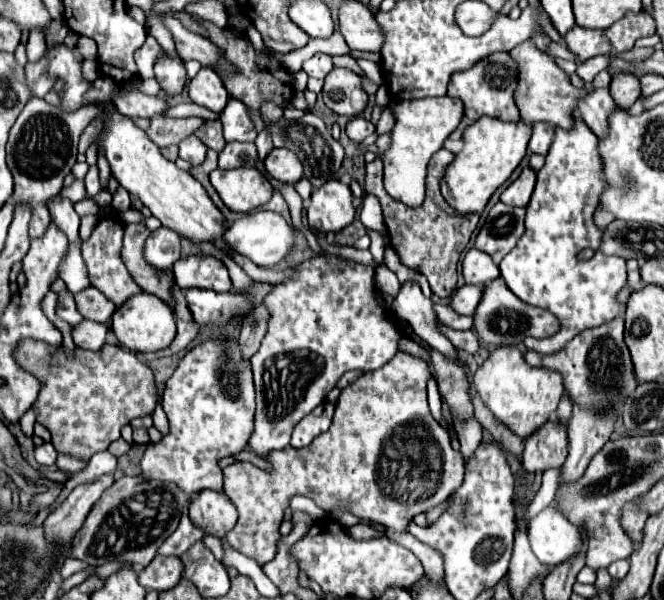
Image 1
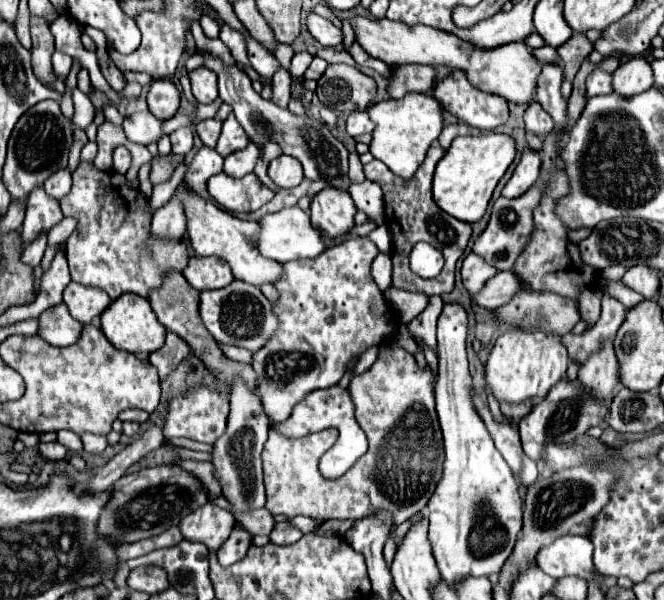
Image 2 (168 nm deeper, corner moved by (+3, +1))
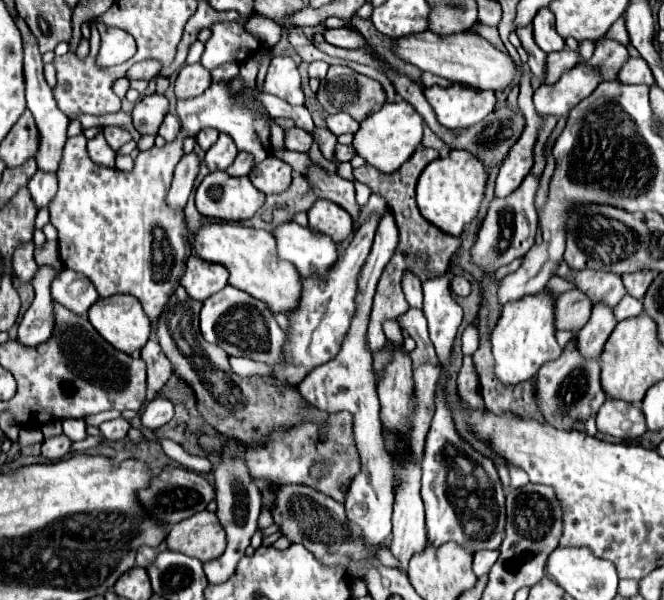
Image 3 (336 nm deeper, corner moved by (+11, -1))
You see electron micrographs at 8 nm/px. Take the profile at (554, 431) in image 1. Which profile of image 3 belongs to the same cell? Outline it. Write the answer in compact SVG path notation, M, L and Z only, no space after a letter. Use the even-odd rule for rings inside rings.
M576 340L568 342L558 360L546 362L540 368L536 376L536 396L548 424L562 430L572 430L578 420L586 422L590 414L596 414L606 400L606 394L600 386L600 362L594 358L584 358L578 352Z

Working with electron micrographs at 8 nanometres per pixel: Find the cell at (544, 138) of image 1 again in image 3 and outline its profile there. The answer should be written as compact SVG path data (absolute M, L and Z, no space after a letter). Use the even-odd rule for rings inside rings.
M576 64L554 84L540 84L534 92L534 106L540 116L566 116L580 100L596 90L602 76L592 66Z

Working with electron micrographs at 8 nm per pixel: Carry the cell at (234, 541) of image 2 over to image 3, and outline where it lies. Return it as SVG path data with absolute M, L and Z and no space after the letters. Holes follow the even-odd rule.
M226 438L224 452L220 454L220 466L214 472L214 480L216 480L214 488L216 488L216 502L218 502L216 516L220 518L220 524L226 530L228 546L216 562L204 564L204 572L206 572L206 578L210 584L226 582L234 574L236 564L240 562L246 548L250 546L252 534L258 530L258 514L260 514L260 506L262 506L262 496L250 478L250 472L248 472L246 460L244 460L244 452L246 452L246 448L240 442Z

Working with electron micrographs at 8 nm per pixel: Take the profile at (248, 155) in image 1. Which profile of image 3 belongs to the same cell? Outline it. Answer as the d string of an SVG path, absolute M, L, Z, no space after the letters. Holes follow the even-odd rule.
M238 152L236 160L232 162L232 166L228 166L226 172L228 172L230 176L248 176L248 172L252 170L252 166L254 166L252 154L248 154L248 152Z

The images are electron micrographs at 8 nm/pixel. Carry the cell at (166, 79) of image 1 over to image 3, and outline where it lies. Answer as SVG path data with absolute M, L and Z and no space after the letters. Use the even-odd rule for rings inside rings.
M160 94L146 96L132 110L134 128L140 134L158 134L160 122L164 120L166 112L168 112L168 100L166 100L166 96L160 96Z

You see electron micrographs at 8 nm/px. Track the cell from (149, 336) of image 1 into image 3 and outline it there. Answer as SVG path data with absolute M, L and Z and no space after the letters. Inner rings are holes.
M126 294L100 298L90 306L88 318L100 336L120 352L132 354L148 342L150 320L138 298Z

